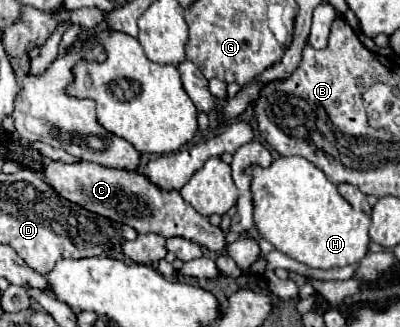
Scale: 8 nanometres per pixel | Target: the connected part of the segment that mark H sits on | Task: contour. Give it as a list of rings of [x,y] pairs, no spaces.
[[[279,157],[271,163],[271,167],[251,169],[253,183],[253,203],[255,203],[255,227],[261,231],[261,235],[273,243],[275,249],[283,251],[285,255],[297,259],[299,263],[313,267],[313,269],[335,269],[335,267],[347,267],[353,263],[359,263],[367,251],[369,251],[369,223],[371,217],[363,211],[355,211],[337,191],[337,187],[325,177],[321,169],[311,165],[303,157]]]

